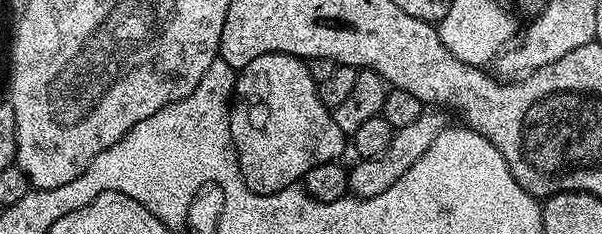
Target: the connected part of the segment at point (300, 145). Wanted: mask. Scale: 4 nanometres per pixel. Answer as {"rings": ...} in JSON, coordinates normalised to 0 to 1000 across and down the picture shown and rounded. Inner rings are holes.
{"rings":[[[445,226],[417,252],[399,299],[390,410],[380,457],[384,594],[397,679],[397,731],[420,825],[462,825],[488,803],[530,697],[561,684],[576,637],[576,577],[563,560],[551,479],[533,436],[527,402],[527,350],[517,321],[512,274],[482,226]]]}

